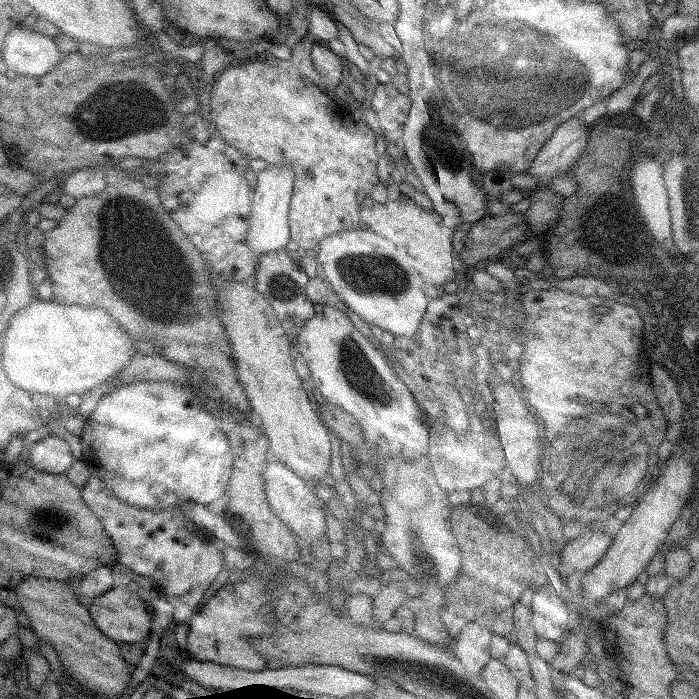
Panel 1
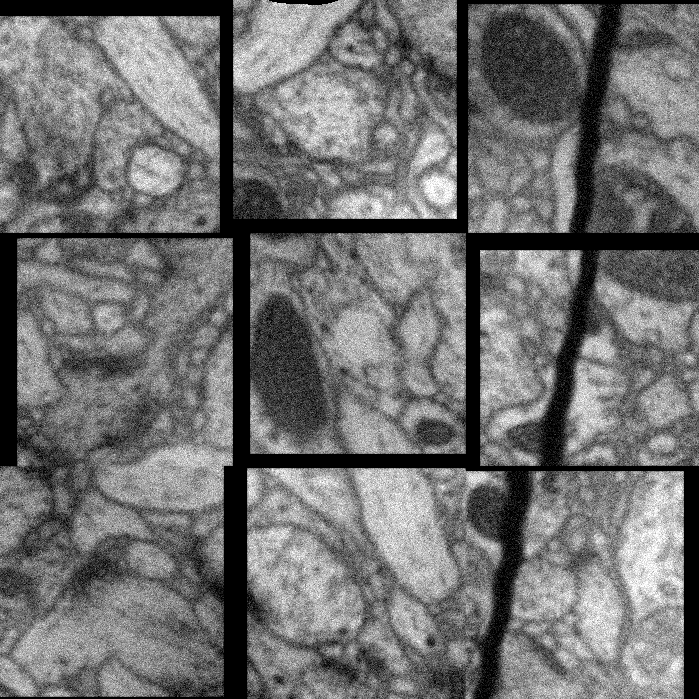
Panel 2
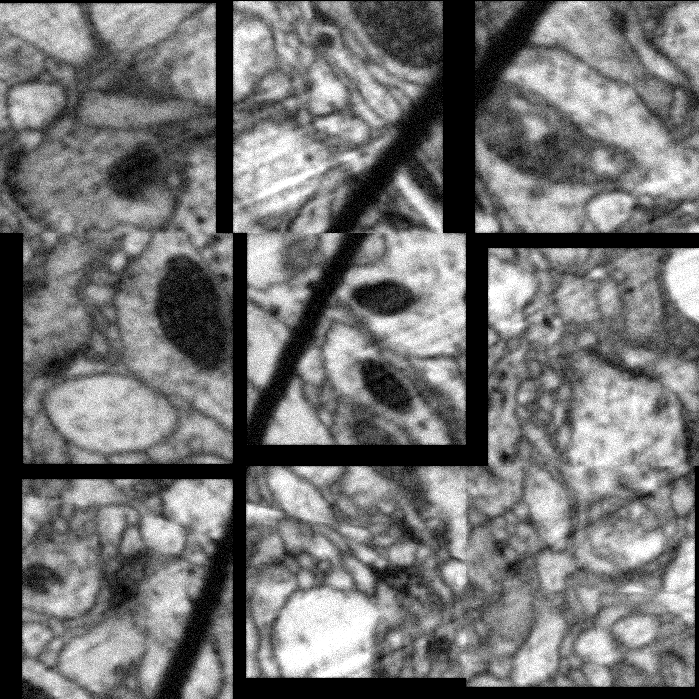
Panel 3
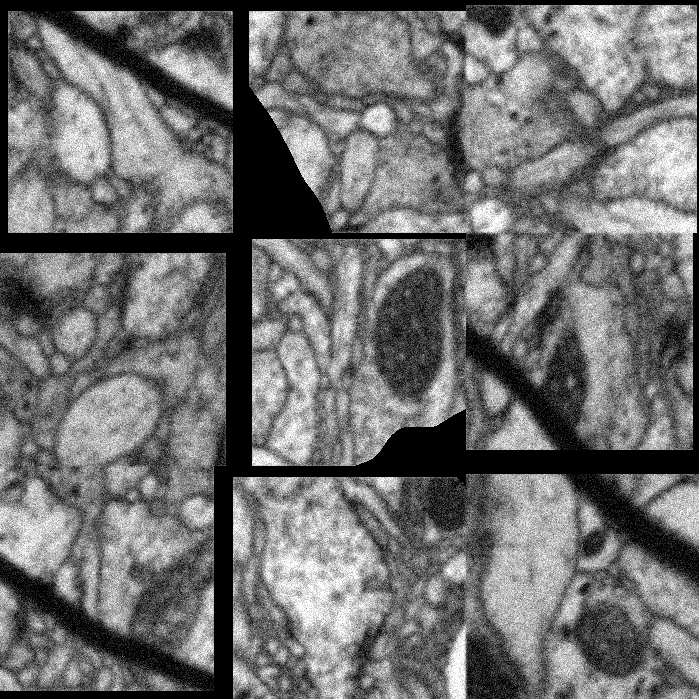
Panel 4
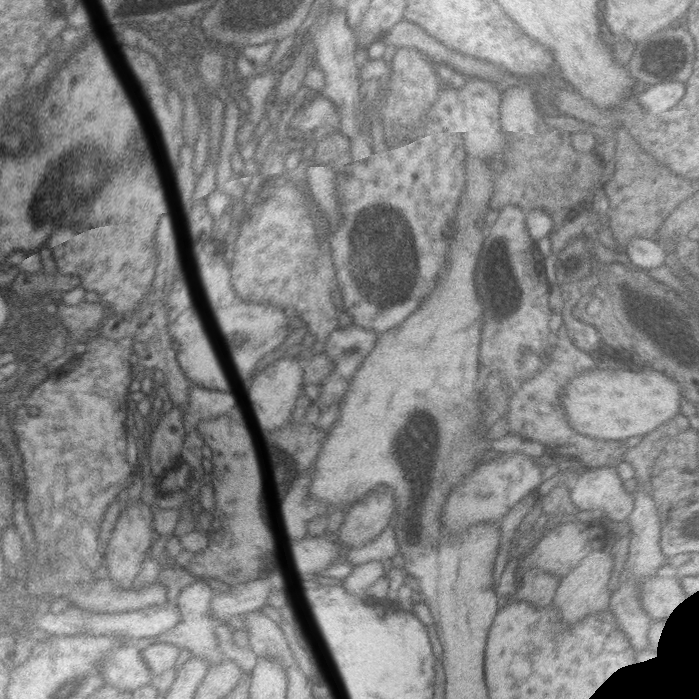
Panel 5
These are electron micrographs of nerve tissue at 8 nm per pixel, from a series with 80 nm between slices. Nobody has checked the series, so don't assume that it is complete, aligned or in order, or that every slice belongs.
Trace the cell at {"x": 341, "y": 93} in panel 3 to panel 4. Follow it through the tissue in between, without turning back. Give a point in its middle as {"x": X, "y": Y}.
{"x": 316, "y": 325}

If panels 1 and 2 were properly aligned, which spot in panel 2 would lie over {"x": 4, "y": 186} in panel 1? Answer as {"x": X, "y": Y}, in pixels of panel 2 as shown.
{"x": 157, "y": 313}

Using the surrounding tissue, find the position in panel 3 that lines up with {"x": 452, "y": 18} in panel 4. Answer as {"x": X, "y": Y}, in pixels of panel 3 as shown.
{"x": 131, "y": 304}

